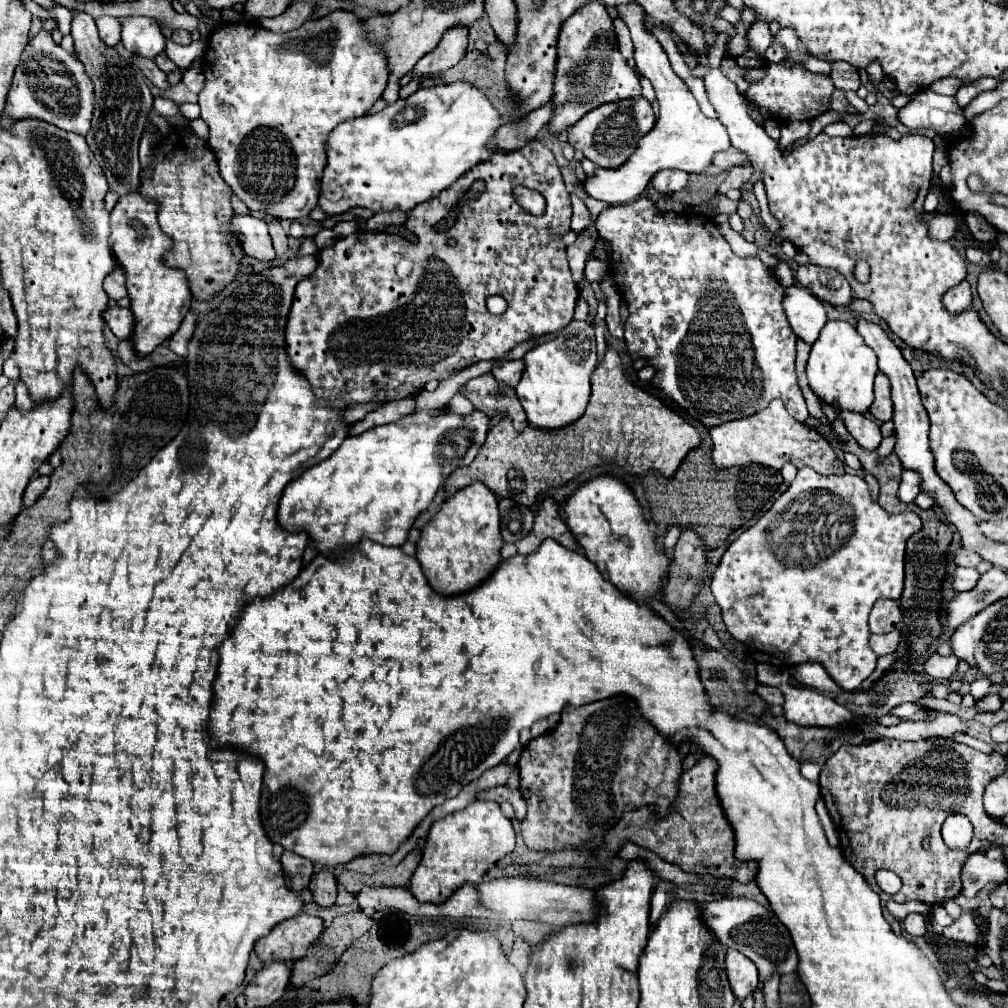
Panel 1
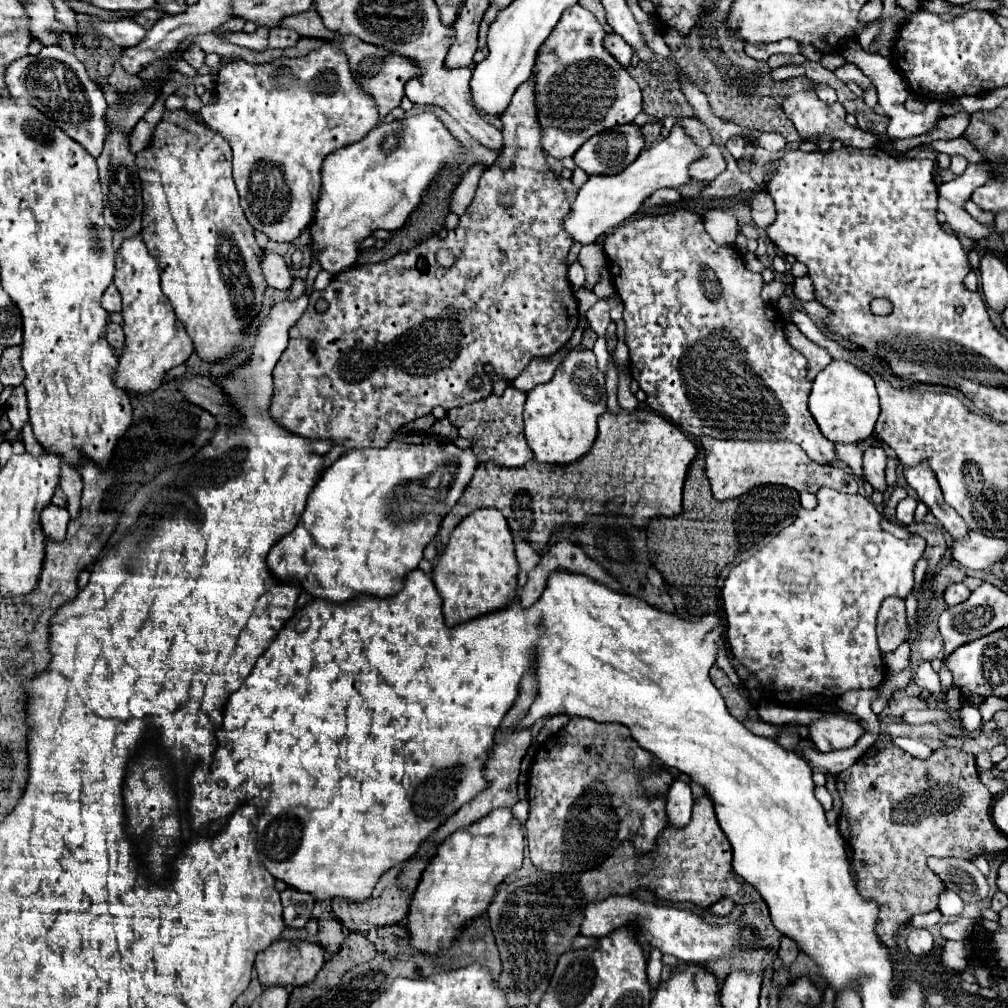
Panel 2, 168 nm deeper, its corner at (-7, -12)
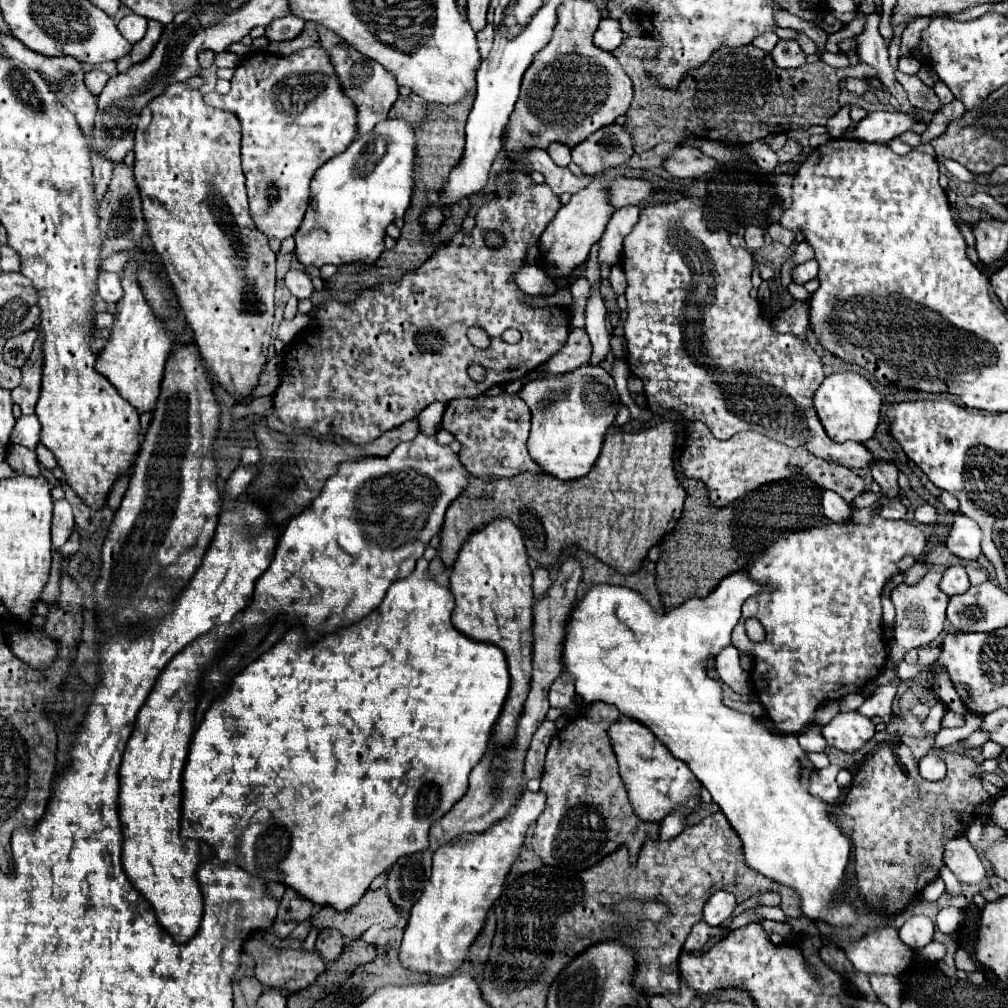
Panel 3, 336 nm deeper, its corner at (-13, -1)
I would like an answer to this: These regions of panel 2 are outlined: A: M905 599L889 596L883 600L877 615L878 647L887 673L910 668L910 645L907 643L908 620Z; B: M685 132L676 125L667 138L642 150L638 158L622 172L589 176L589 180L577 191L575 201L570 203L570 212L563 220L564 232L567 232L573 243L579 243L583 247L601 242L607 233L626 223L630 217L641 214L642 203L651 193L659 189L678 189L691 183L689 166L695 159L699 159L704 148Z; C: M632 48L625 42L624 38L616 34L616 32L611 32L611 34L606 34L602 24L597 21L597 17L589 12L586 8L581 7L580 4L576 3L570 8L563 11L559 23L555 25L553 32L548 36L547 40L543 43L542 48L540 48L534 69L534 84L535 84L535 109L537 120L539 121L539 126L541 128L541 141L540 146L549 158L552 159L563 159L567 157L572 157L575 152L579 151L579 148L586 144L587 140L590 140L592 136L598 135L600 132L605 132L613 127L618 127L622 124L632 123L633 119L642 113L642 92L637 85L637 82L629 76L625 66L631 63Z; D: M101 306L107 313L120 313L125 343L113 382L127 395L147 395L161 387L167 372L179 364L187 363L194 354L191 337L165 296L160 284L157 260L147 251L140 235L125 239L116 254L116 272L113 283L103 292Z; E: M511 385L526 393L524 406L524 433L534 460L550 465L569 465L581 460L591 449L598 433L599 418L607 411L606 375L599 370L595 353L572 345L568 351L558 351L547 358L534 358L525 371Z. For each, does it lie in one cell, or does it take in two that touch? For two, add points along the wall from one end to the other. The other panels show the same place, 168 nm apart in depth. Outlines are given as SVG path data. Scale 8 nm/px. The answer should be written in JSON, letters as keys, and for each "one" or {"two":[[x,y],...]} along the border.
{"A":{"two":[[906,641],[894,650],[882,655]]},"B":"one","C":{"two":[[606,34],[602,39],[602,46],[624,67]]},"D":{"two":[[113,282],[120,293],[120,313]]},"E":{"two":[[580,348],[573,349],[566,356],[554,370],[549,381],[538,383],[525,392]]}}

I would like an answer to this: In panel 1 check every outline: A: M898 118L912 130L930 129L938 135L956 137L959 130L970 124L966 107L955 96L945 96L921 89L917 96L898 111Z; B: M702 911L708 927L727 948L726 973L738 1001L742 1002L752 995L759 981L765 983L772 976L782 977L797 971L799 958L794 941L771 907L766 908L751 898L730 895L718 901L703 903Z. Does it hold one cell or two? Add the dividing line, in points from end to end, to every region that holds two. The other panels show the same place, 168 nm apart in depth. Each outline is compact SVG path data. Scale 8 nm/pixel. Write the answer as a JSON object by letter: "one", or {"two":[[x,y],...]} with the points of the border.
{"A":"one","B":{"two":[[727,949],[732,947],[743,953],[755,965],[759,980]]}}

